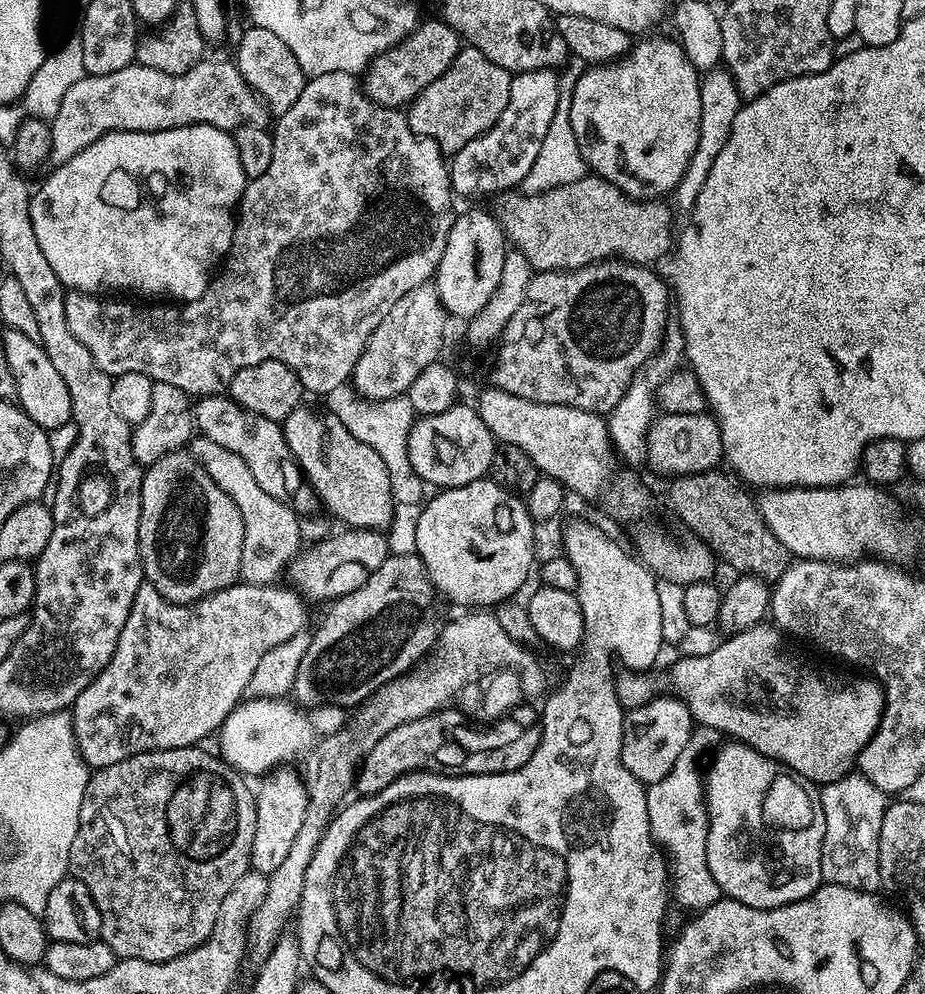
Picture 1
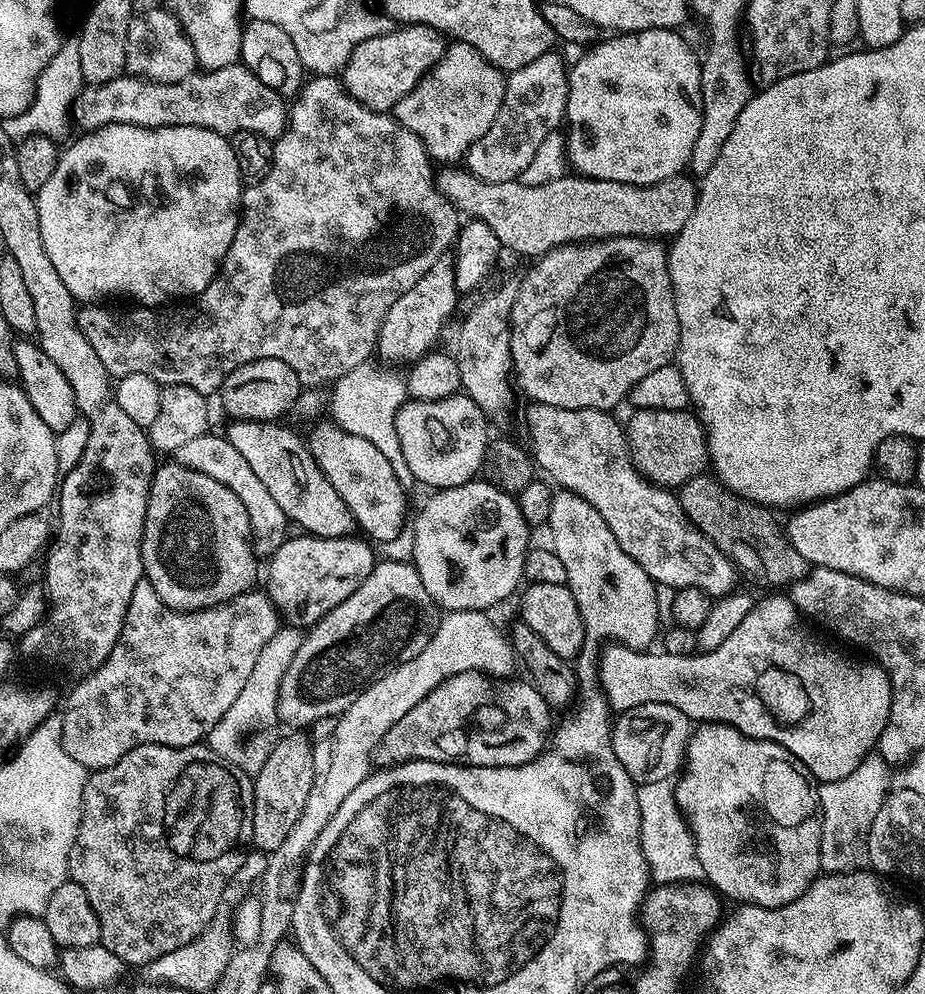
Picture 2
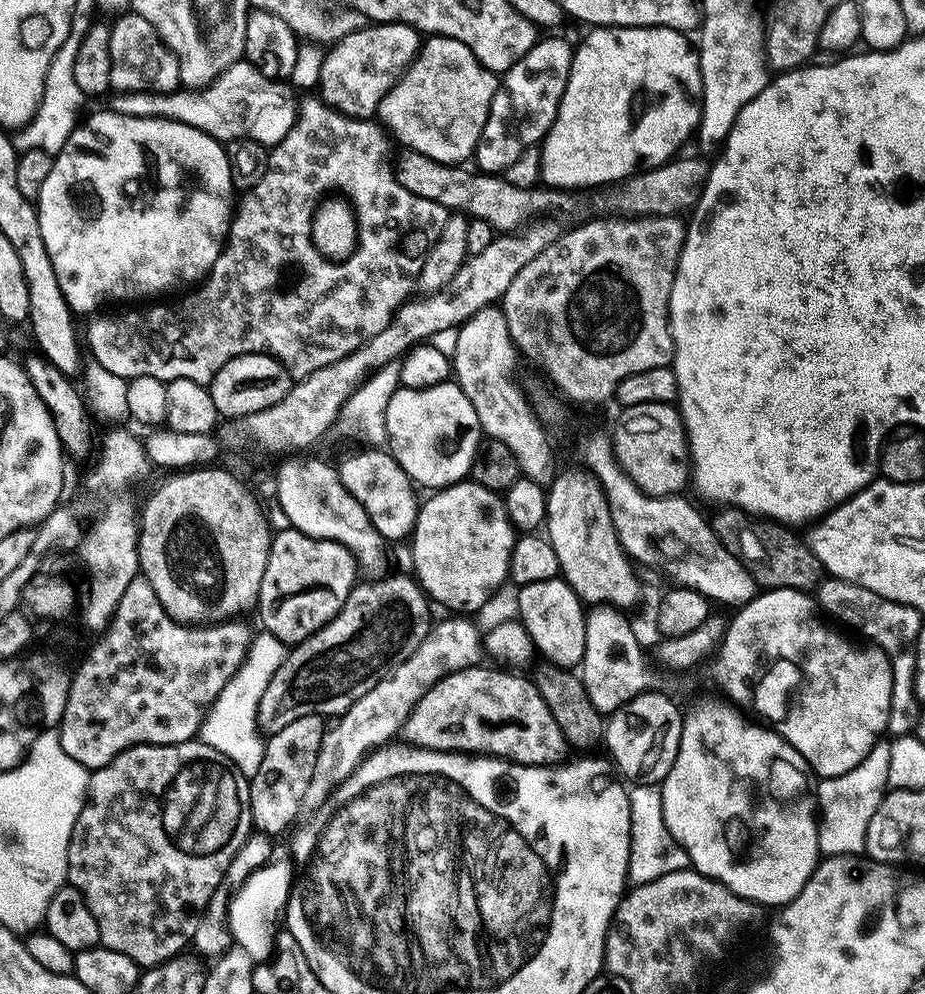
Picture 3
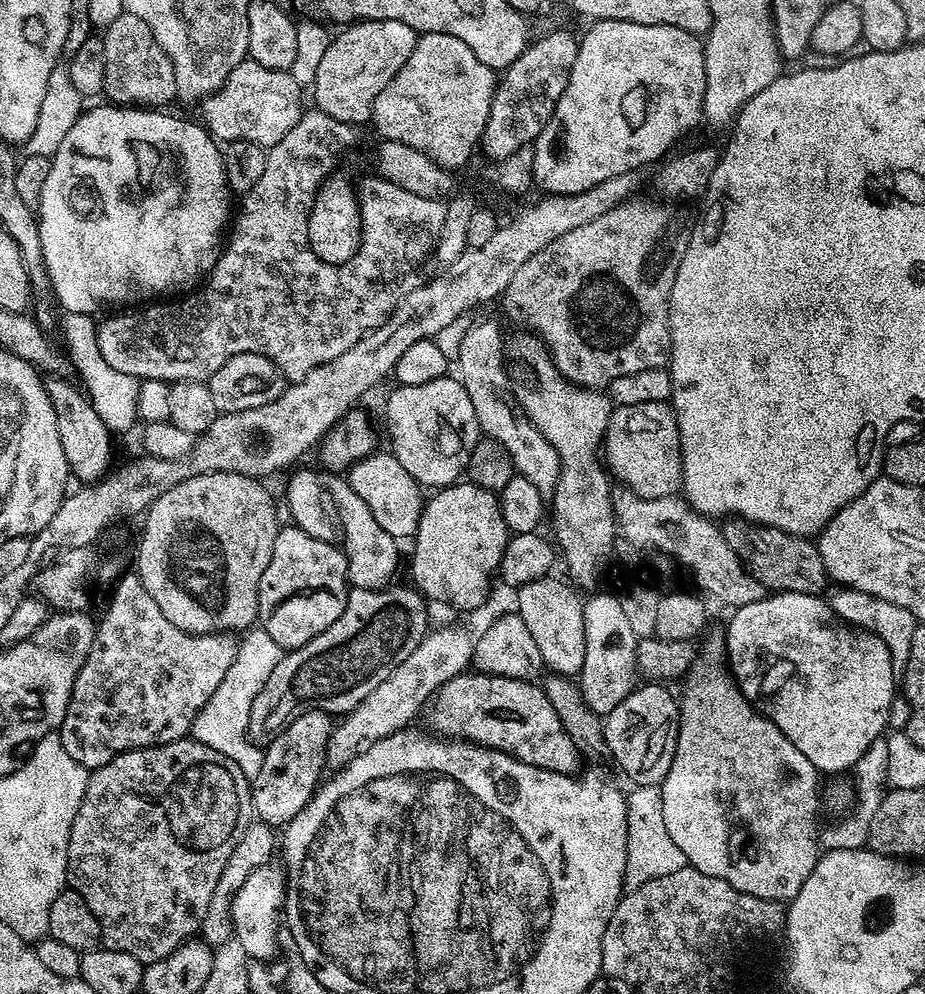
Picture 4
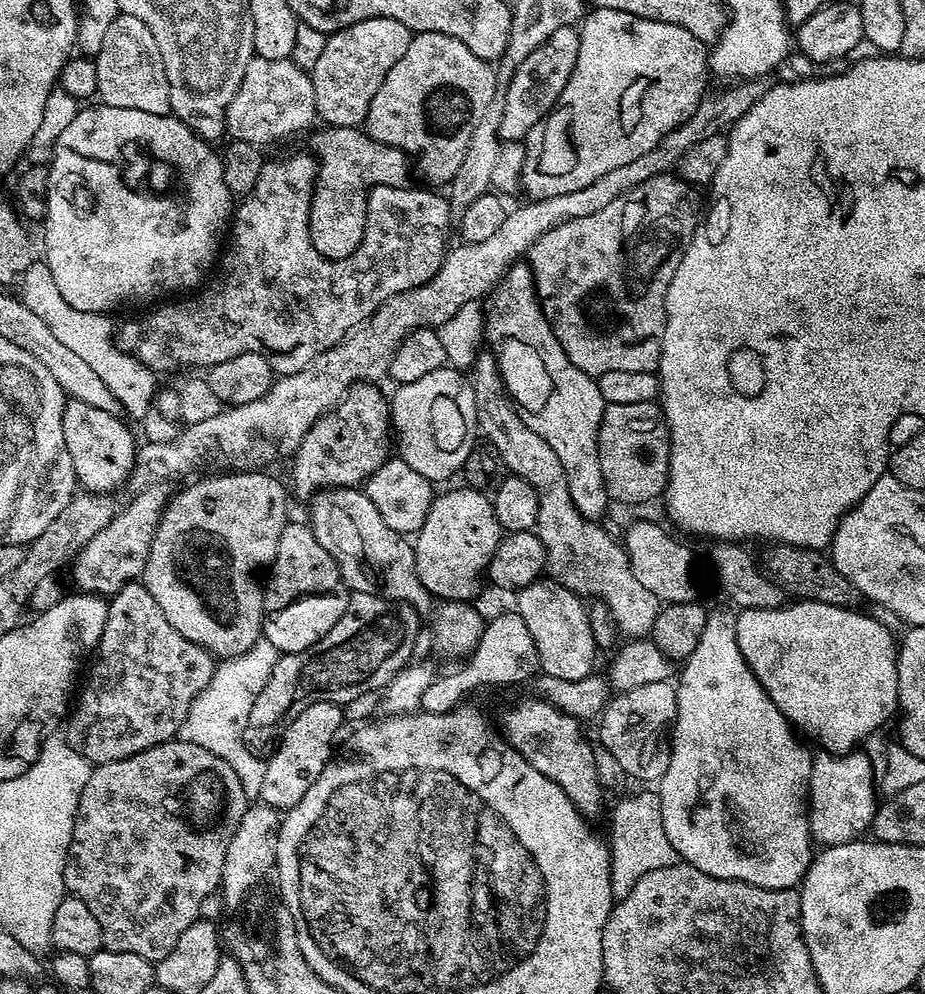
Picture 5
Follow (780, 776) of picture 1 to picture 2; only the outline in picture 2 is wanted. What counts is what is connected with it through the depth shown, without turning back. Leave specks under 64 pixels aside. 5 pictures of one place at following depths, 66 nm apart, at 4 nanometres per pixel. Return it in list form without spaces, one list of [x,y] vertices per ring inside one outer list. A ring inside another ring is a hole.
[[[701,723],[700,728],[691,733],[688,738],[688,747],[686,749],[686,759],[682,765],[682,771],[675,781],[676,801],[680,811],[684,814],[689,828],[692,830],[692,837],[696,839],[696,853],[698,862],[702,862],[704,871],[704,880],[721,897],[729,896],[732,900],[740,900],[741,905],[757,904],[763,908],[780,908],[783,904],[794,902],[805,890],[811,886],[812,881],[821,875],[820,867],[820,813],[818,811],[818,792],[814,787],[813,781],[808,777],[806,766],[798,758],[790,754],[777,744],[771,744],[768,740],[755,740],[742,734],[738,729],[732,728],[728,724],[709,724]]]

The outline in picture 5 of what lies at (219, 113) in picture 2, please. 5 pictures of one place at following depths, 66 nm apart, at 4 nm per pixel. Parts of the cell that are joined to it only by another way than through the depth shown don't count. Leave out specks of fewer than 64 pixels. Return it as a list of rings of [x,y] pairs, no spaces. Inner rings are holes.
[[[253,55],[250,66],[246,66],[246,74],[242,78],[242,86],[238,86],[238,94],[230,102],[224,115],[224,127],[227,135],[234,140],[267,146],[283,136],[292,136],[303,128],[311,129],[312,120],[317,119],[316,103],[314,102],[314,86],[311,75],[297,66],[292,59],[271,60]]]

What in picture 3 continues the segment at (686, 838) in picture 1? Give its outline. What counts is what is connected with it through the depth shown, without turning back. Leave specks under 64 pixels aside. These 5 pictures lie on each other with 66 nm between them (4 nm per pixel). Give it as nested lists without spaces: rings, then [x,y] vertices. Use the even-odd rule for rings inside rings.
[[[632,784],[628,788],[630,802],[630,862],[628,878],[633,885],[649,884],[662,874],[674,874],[689,867],[688,852],[674,838],[663,814],[659,787],[650,784]]]

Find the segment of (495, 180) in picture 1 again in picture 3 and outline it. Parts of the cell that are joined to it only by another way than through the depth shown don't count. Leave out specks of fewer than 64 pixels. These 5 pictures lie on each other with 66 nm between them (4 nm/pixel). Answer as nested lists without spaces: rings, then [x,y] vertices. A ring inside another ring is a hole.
[[[548,34],[537,39],[530,50],[506,73],[492,99],[492,113],[486,118],[486,126],[476,144],[474,164],[485,174],[504,174],[527,148],[537,147],[548,135],[550,126],[558,114],[562,94],[568,88],[573,45],[567,44],[560,34]]]

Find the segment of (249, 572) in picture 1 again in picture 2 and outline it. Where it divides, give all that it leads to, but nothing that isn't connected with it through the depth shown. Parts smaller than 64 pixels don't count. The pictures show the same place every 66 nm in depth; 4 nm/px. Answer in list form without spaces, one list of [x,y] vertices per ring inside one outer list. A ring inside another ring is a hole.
[[[209,430],[206,434],[193,438],[191,442],[185,442],[182,446],[178,446],[178,450],[174,453],[174,460],[175,463],[186,466],[190,470],[198,470],[202,474],[214,478],[214,482],[222,482],[222,486],[226,486],[226,490],[234,490],[234,494],[238,494],[238,498],[242,502],[242,506],[246,506],[246,514],[250,518],[252,550],[257,557],[271,558],[282,546],[290,532],[289,518],[282,510],[282,506],[278,506],[278,502],[274,502],[270,490],[266,490],[266,486],[262,486],[258,474],[254,474],[254,470],[250,470],[246,458],[242,458],[242,454],[238,454],[238,449],[230,446],[227,435],[215,436],[215,431]]]

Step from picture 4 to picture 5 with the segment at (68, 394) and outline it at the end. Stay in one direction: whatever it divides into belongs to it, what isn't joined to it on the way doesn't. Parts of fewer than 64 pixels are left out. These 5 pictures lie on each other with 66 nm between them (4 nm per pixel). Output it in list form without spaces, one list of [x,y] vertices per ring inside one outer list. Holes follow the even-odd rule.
[[[69,399],[65,403],[62,438],[66,438],[66,450],[70,450],[70,462],[74,462],[76,483],[85,493],[115,493],[115,488],[129,483],[136,467],[138,440],[118,417],[106,410],[98,410],[98,406],[86,406],[86,402]]]

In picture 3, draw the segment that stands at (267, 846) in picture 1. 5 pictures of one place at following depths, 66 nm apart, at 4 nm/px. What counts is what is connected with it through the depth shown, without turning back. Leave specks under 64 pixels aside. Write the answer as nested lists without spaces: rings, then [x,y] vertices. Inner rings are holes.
[[[307,716],[290,722],[290,726],[282,726],[282,730],[267,737],[262,766],[258,766],[258,774],[251,776],[248,782],[252,826],[257,833],[276,838],[295,822],[296,815],[301,815],[306,786],[310,783],[325,731],[325,717]]]

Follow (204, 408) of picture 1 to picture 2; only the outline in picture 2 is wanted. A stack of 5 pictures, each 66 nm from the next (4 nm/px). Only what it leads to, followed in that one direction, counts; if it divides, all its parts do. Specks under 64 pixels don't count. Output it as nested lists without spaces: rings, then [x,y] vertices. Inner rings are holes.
[[[232,420],[229,425],[226,435],[230,446],[238,449],[238,454],[242,454],[242,458],[246,458],[250,470],[254,470],[254,474],[258,474],[262,486],[266,486],[266,490],[270,490],[274,502],[278,502],[278,506],[282,506],[289,521],[295,527],[296,524],[300,527],[297,529],[313,536],[325,536],[326,538],[346,536],[353,531],[352,511],[346,506],[346,502],[342,502],[342,498],[338,498],[338,492],[334,490],[334,486],[330,486],[330,482],[322,474],[320,467],[316,465],[311,447],[305,441],[304,444],[300,441],[298,433],[283,428],[283,423],[270,420]]]

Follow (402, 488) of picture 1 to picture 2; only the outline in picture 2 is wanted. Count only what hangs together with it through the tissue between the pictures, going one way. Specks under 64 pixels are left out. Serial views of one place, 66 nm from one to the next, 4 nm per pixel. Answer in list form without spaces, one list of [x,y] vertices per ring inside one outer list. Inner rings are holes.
[[[372,362],[359,364],[331,385],[332,413],[330,416],[342,430],[358,438],[366,438],[366,442],[372,443],[390,462],[400,484],[408,488],[415,483],[415,480],[412,471],[406,466],[396,428],[397,410],[409,399],[407,381],[403,375],[383,372],[374,365],[375,363]]]

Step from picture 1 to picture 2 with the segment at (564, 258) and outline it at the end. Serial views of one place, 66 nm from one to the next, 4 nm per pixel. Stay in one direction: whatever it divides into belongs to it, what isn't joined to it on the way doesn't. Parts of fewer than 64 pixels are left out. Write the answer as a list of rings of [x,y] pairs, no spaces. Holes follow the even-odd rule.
[[[444,166],[434,176],[442,195],[457,212],[486,222],[501,249],[539,258],[563,244],[609,240],[615,236],[674,238],[694,214],[698,184],[691,175],[671,176],[657,184],[623,184],[595,180],[583,174],[565,174],[544,185],[528,186],[519,180],[482,182],[463,167]]]

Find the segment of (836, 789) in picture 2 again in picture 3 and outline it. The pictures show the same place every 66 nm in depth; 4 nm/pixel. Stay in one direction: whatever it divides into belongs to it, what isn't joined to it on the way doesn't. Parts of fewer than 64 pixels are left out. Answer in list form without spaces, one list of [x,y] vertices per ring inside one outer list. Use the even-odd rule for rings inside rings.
[[[882,738],[854,766],[854,770],[846,770],[846,774],[826,776],[814,788],[816,807],[818,809],[818,846],[825,857],[859,856],[866,846],[866,829],[870,827],[870,818],[874,818],[874,810],[882,802],[884,793],[889,791],[888,775],[890,774],[891,743]]]

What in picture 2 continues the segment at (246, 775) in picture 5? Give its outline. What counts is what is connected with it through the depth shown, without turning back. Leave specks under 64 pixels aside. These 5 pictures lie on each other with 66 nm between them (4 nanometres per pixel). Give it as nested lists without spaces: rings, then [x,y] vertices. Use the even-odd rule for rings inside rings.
[[[277,634],[274,638],[270,638],[270,642],[266,642],[266,646],[262,646],[262,654],[258,654],[258,662],[254,662],[254,674],[250,674],[246,686],[242,686],[242,694],[234,698],[234,706],[226,710],[224,717],[211,728],[206,737],[209,748],[213,748],[223,760],[229,760],[249,774],[262,770],[268,754],[264,750],[259,752],[256,748],[247,748],[244,745],[244,731],[251,724],[264,724],[267,720],[277,719],[278,688],[282,686],[282,678],[285,677],[290,662],[294,662],[294,654],[298,654],[298,646],[302,646],[304,641],[304,636],[300,634],[284,635]]]

